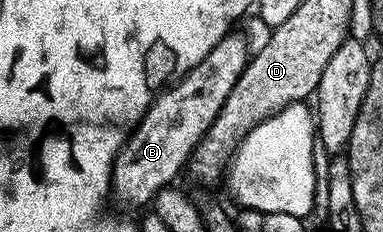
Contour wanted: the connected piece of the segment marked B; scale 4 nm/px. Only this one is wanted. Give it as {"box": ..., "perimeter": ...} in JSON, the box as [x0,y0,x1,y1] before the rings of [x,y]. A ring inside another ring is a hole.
{"box":[110,32,250,206],"perimeter":[[[230,32],[210,48],[208,55],[188,73],[183,75],[175,84],[169,85],[163,92],[157,93],[152,99],[139,124],[129,133],[128,140],[116,157],[116,165],[112,167],[112,185],[110,187],[114,198],[120,202],[129,202],[132,206],[144,206],[155,199],[156,194],[164,187],[173,185],[180,174],[180,169],[189,165],[196,146],[206,136],[210,124],[222,112],[222,104],[226,104],[226,96],[230,96],[230,88],[238,84],[238,76],[246,68],[250,57],[248,39],[243,33]]]}

